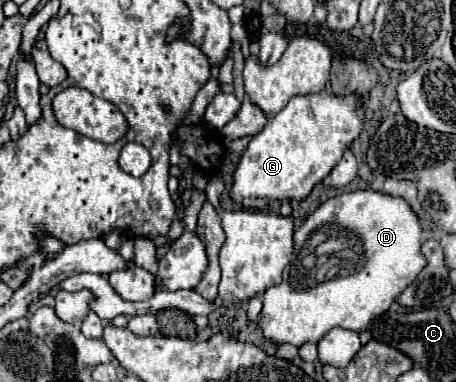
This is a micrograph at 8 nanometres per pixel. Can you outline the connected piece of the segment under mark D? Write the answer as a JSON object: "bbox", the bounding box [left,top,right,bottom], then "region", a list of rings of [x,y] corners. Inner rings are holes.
{"bbox":[259,189,427,347],"region":[[[361,189],[361,191],[353,191],[353,193],[343,193],[343,195],[337,195],[333,199],[327,199],[325,203],[321,203],[307,219],[305,223],[295,231],[295,249],[293,249],[293,255],[291,255],[291,261],[289,265],[285,267],[283,271],[283,281],[279,285],[273,285],[269,287],[265,293],[263,293],[263,311],[259,315],[259,327],[263,329],[263,335],[267,339],[271,339],[273,343],[281,345],[281,343],[291,343],[295,347],[303,345],[305,341],[313,341],[317,343],[323,333],[327,333],[329,329],[333,327],[343,327],[343,329],[351,329],[351,331],[363,331],[367,327],[367,323],[373,319],[373,317],[379,317],[381,313],[385,313],[389,309],[389,305],[401,295],[401,291],[413,283],[413,279],[421,273],[421,269],[425,269],[427,261],[425,261],[425,255],[421,253],[421,245],[423,245],[423,225],[421,225],[421,219],[417,217],[417,213],[413,213],[413,209],[409,209],[409,203],[403,199],[403,197],[393,197],[389,193],[383,193],[383,191],[375,191],[375,189]],[[355,243],[355,257],[349,259],[345,257],[347,251],[341,251],[341,249],[347,249],[347,245]]]}

